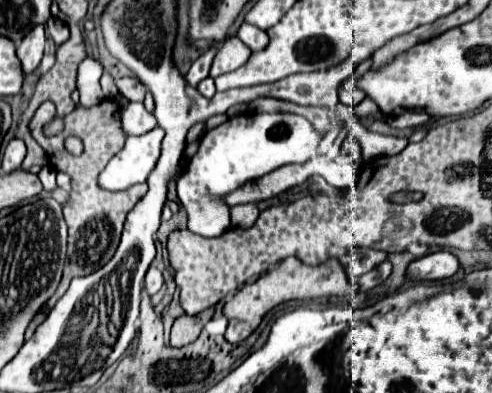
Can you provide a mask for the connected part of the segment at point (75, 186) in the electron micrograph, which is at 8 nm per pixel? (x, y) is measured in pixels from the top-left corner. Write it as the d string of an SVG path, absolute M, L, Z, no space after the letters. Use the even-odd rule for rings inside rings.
M104 99L98 105L88 107L88 109L78 105L72 113L68 113L64 117L64 129L58 135L48 137L48 135L44 135L44 127L52 119L56 119L54 107L51 101L40 105L34 119L30 121L30 129L32 129L32 137L46 151L50 167L64 171L66 175L70 175L70 181L72 181L70 197L64 203L64 219L68 223L68 265L64 267L62 281L54 293L54 297L58 301L58 297L62 297L66 293L66 289L74 277L90 275L96 269L104 267L112 259L112 255L116 253L118 243L120 243L124 219L126 219L128 211L132 211L136 201L148 191L148 187L146 187L146 183L142 183L142 185L132 185L126 191L106 191L98 185L98 175L104 171L108 161L124 147L124 141L126 141L126 133L122 129L120 107L114 99ZM66 135L78 135L84 141L82 155L74 157L64 149Z

